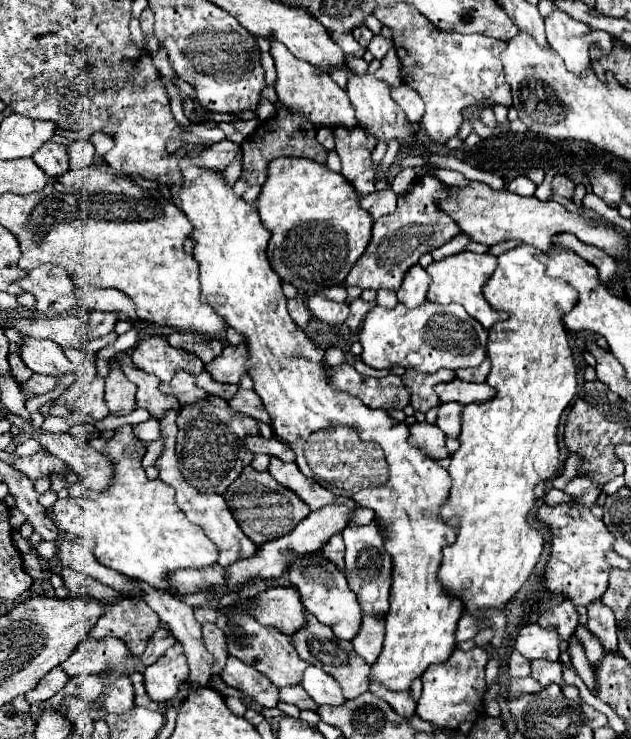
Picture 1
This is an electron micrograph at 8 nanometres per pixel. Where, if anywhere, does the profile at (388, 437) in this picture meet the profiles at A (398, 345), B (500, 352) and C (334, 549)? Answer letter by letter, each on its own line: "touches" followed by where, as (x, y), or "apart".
A: apart
B: touches (447, 545)
C: apart

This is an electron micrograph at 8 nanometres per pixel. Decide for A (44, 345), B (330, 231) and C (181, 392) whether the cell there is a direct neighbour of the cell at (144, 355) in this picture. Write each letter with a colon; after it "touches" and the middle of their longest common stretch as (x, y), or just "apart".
A: apart
B: apart
C: touches (177, 371)

